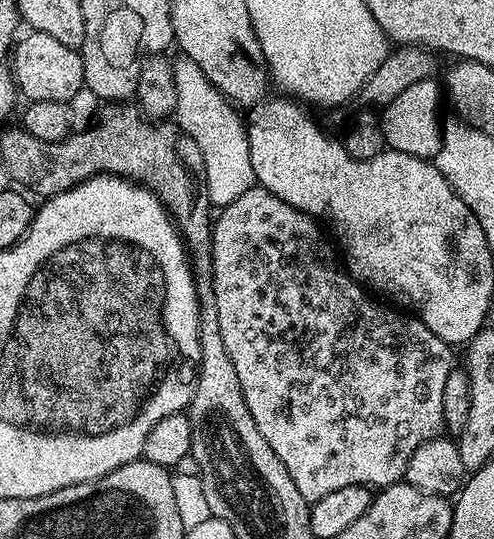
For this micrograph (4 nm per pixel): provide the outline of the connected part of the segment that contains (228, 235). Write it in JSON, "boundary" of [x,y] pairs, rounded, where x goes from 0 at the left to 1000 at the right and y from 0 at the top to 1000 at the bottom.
{"boundary":[[[518,343],[488,358],[480,373],[449,386],[433,401],[427,425],[427,519],[439,558],[439,596],[447,603],[447,633],[455,633],[472,685],[480,685],[480,707],[488,707],[496,751],[504,751],[504,766],[512,766],[512,781],[520,796],[528,796],[528,811],[536,811],[536,818],[545,818],[545,833],[553,833],[553,840],[569,848],[577,870],[585,870],[585,885],[593,885],[593,900],[601,900],[609,922],[623,929],[682,915],[682,907],[698,907],[698,900],[773,907],[810,894],[822,883],[828,848],[836,848],[852,824],[883,813],[899,798],[901,707],[917,685],[915,638],[885,625],[885,618],[877,618],[877,610],[868,610],[848,590],[757,562],[749,555],[753,549],[690,494],[680,468],[676,473],[662,466],[658,453],[646,451],[646,421],[648,416],[630,401],[593,388],[593,380],[569,373],[569,365]]]}

